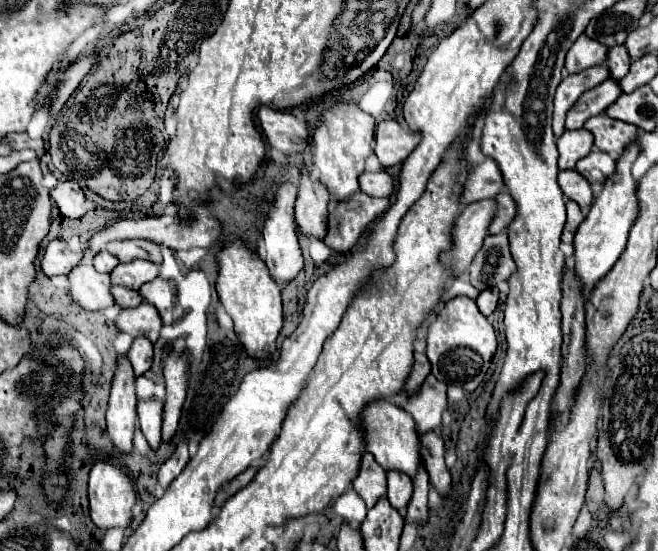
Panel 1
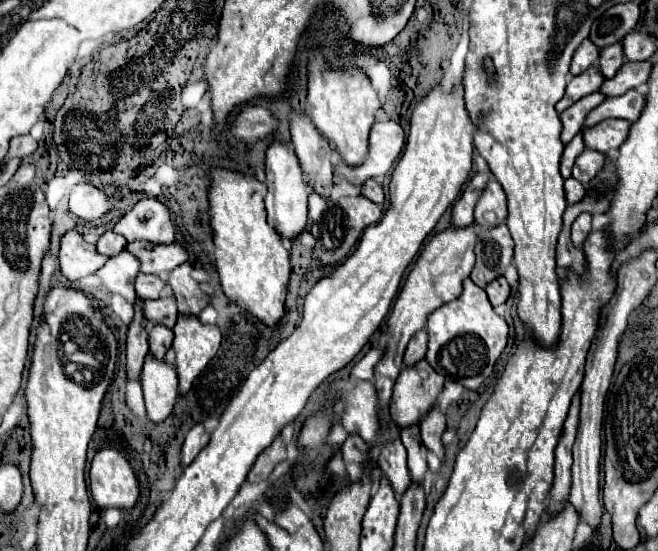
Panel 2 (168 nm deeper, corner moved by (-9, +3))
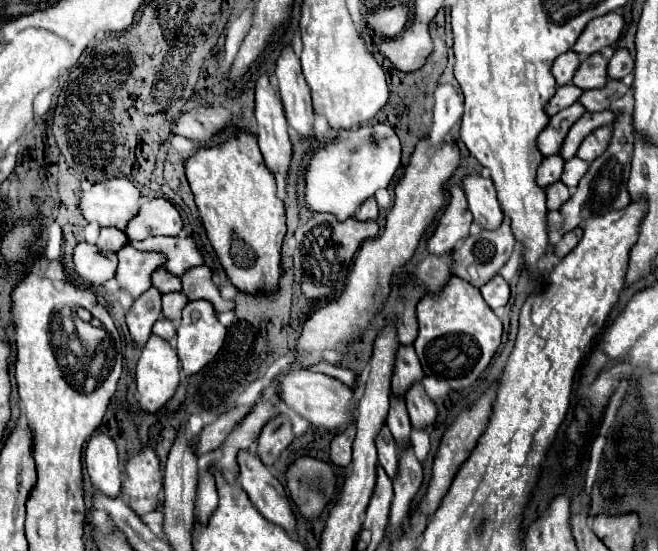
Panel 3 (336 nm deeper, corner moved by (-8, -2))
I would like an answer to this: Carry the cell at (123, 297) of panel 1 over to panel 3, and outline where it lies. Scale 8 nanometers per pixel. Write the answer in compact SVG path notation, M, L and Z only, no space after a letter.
M155 270L151 276L151 284L161 292L161 294L169 294L169 292L179 292L181 290L181 282L177 276L169 276L169 272L161 272Z

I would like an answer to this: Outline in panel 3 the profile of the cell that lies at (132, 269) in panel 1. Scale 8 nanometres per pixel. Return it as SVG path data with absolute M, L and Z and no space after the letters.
M155 236L147 238L143 242L129 242L135 250L141 252L157 252L165 256L165 264L161 264L161 270L167 270L173 276L181 276L181 272L201 266L203 258L191 238L167 238L167 236Z

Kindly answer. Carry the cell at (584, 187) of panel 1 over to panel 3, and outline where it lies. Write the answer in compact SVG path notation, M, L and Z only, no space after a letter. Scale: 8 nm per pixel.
M563 182L547 186L547 196L549 196L549 210L559 210L571 196L569 188Z

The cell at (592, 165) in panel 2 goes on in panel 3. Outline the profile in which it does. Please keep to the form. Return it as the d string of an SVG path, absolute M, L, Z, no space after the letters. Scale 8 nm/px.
M577 156L573 160L567 160L565 162L565 172L561 176L561 182L565 182L571 190L575 190L577 184L579 184L579 180L585 176L587 168L589 168L589 164L585 160L577 158Z

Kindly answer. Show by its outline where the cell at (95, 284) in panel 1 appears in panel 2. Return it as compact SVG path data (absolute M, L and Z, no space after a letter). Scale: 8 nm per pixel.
M126 249L118 255L114 255L114 259L110 259L102 269L98 269L98 277L102 279L104 287L110 293L120 293L122 297L126 297L126 301L134 303L136 299L136 291L134 291L134 279L138 275L138 259L134 259L134 255L130 255Z

